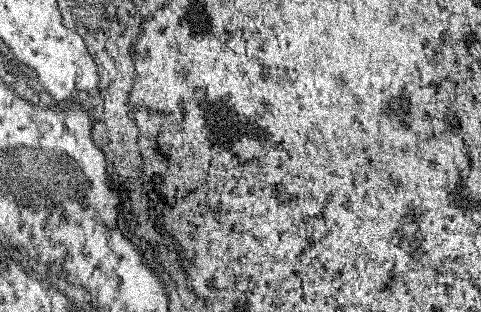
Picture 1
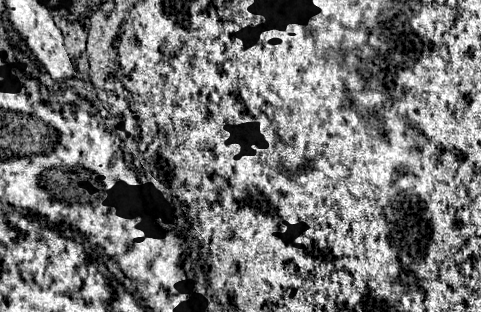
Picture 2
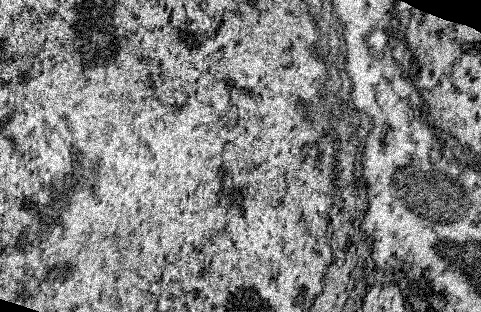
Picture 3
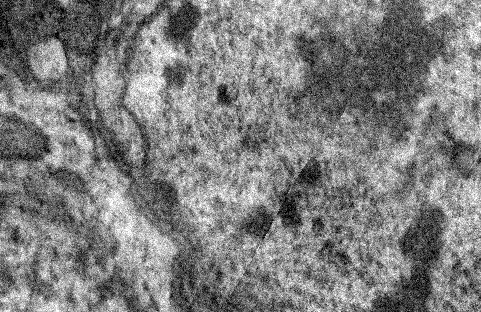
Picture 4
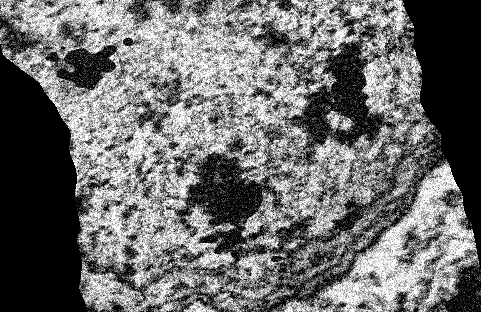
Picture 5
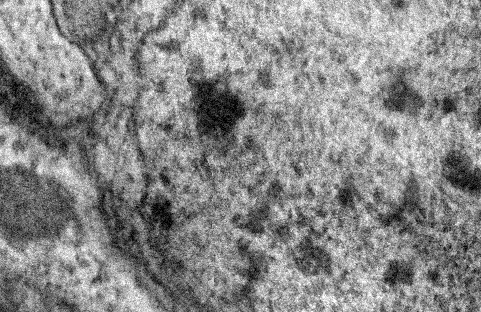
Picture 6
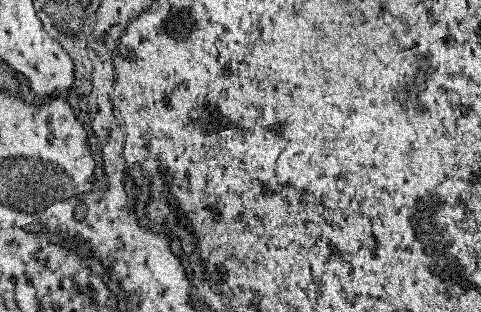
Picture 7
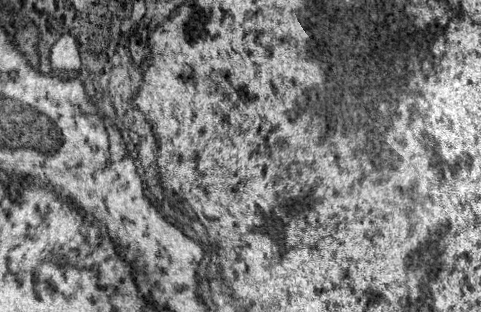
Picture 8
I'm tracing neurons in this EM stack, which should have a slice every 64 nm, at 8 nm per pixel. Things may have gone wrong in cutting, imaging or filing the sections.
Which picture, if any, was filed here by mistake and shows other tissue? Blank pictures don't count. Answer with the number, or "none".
none

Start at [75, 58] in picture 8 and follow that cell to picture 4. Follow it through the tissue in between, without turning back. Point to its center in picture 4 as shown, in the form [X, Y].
[48, 56]

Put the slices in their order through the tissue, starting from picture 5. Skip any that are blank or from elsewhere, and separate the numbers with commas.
5, 6, 1, 7, 3, 2, 4, 8

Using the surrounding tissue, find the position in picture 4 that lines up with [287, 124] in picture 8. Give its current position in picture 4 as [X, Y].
[263, 125]

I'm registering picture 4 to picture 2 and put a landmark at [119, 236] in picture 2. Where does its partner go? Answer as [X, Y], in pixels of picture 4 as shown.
[106, 237]

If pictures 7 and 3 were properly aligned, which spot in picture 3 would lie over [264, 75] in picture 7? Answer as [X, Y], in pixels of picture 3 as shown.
[177, 226]

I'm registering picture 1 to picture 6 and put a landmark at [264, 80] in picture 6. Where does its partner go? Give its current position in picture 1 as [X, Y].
[267, 109]

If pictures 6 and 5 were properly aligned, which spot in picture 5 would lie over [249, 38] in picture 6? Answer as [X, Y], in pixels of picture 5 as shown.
[143, 161]

